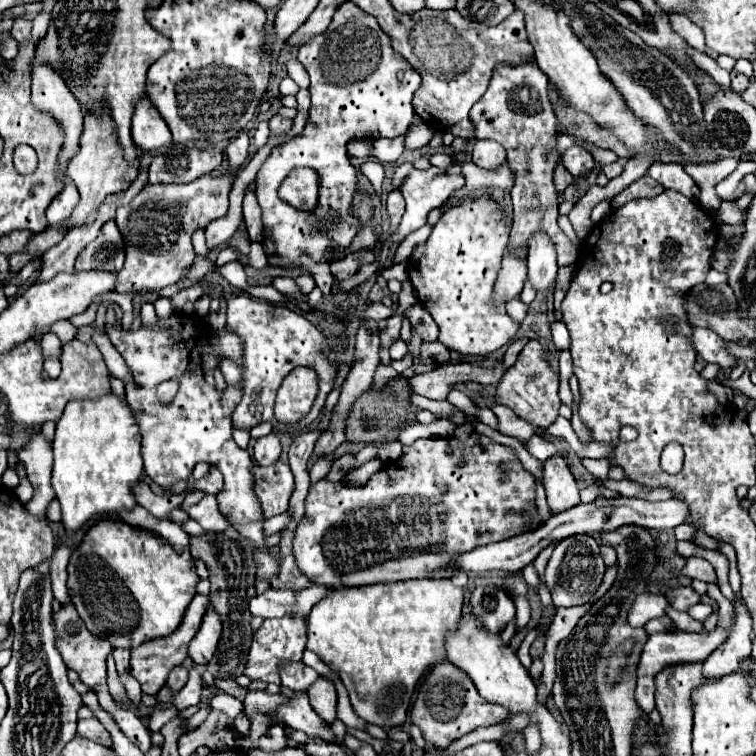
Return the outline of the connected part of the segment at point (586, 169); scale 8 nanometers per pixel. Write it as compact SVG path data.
M570 147L562 153L562 165L572 177L588 177L590 171L596 167L592 153L584 147Z

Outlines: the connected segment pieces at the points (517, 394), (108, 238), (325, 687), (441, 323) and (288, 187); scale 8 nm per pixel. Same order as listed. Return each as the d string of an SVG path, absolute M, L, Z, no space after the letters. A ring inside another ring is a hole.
M528 341L524 349L518 355L518 361L504 373L498 389L496 389L496 403L508 405L520 419L530 421L536 427L550 427L560 409L560 397L558 397L558 387L560 387L560 375L552 371L546 351L538 341Z
M114 221L104 223L98 237L78 255L76 271L120 271L124 265L124 239Z
M318 677L314 681L314 685L310 685L310 689L306 691L310 697L310 705L314 705L316 713L330 725L336 719L336 689L334 685L324 679Z
M482 195L478 199L464 199L460 205L444 209L428 241L416 245L410 259L406 261L408 279L416 291L416 297L420 305L426 307L432 319L436 321L440 329L438 341L444 343L450 351L458 351L460 355L488 355L500 349L502 345L512 343L520 329L520 323L506 313L504 303L492 299L494 283L502 269L502 259L508 251L510 229L512 229L510 217L490 195Z
M294 169L280 185L278 195L284 203L302 209L302 211L314 211L318 205L318 187L320 179L314 169Z

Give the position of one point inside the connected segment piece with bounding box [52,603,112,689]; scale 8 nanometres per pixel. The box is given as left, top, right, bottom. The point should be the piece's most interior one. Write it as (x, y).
(81, 651)

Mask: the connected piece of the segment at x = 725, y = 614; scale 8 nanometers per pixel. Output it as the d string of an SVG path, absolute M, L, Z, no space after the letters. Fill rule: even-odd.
M708 585L708 597L718 601L720 611L718 611L718 625L712 631L702 631L702 633L688 633L688 631L674 631L674 633L654 633L648 637L648 643L644 645L640 665L638 665L638 685L636 685L636 701L638 707L646 713L654 709L654 675L662 671L662 667L676 665L676 663L696 663L704 661L714 649L718 649L726 641L726 633L734 625L734 607L732 603L720 593L718 585ZM724 601L724 603L722 603Z

